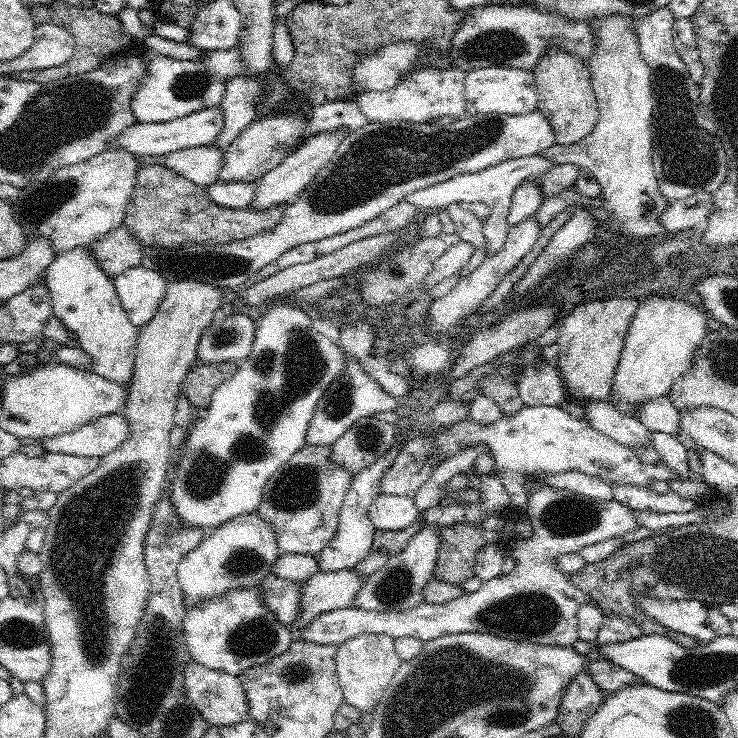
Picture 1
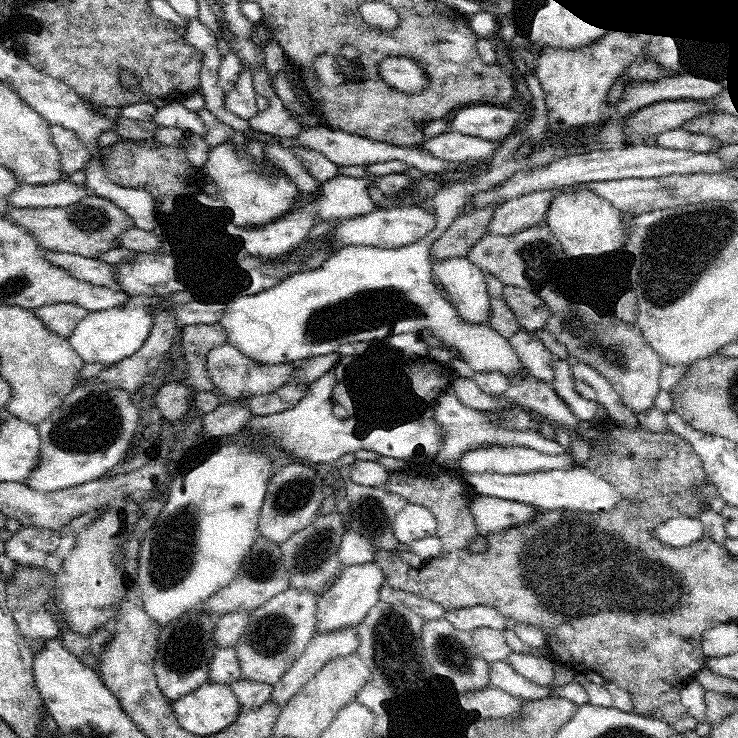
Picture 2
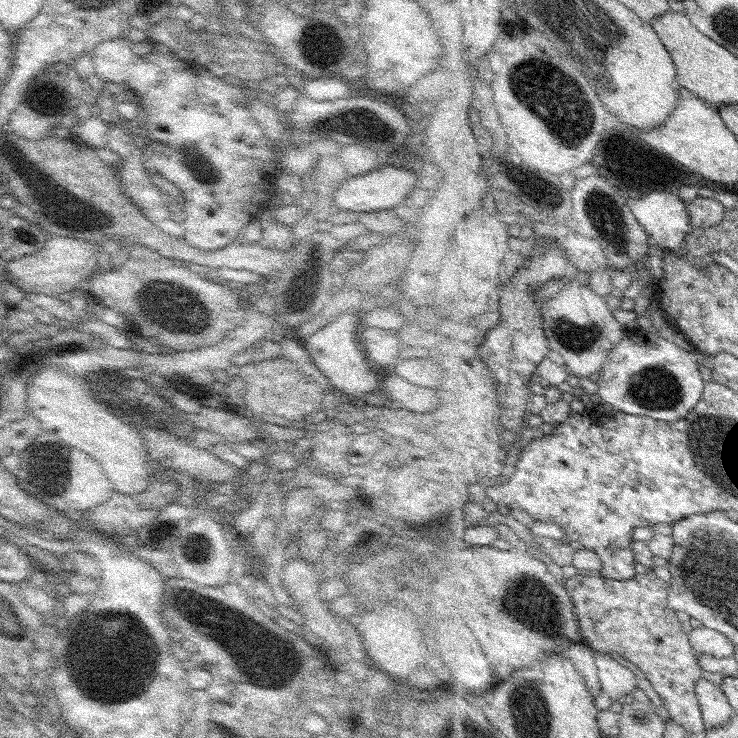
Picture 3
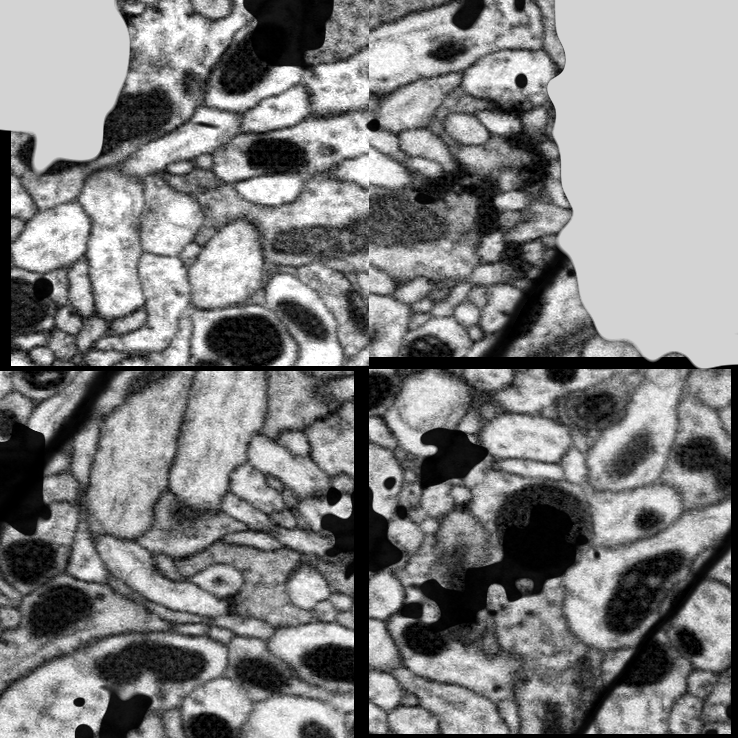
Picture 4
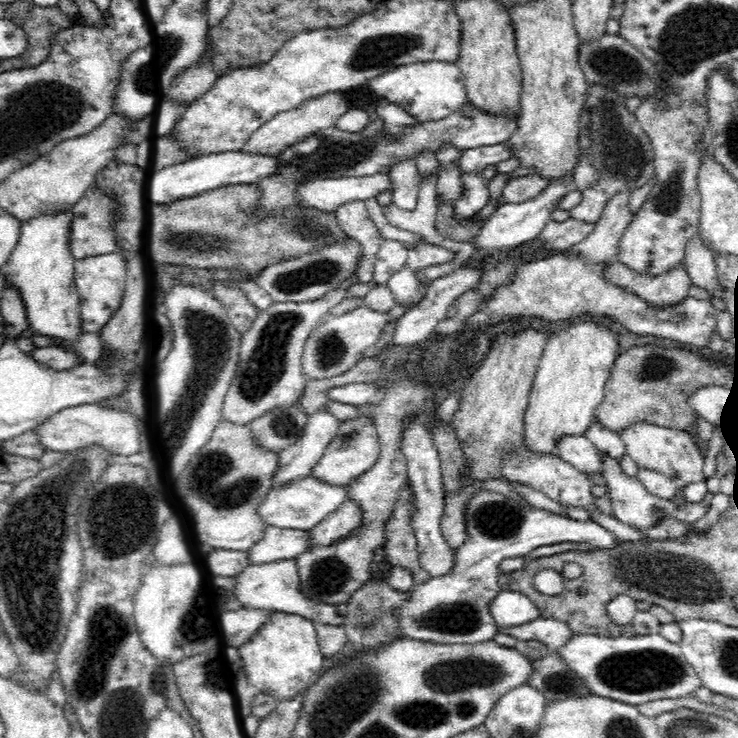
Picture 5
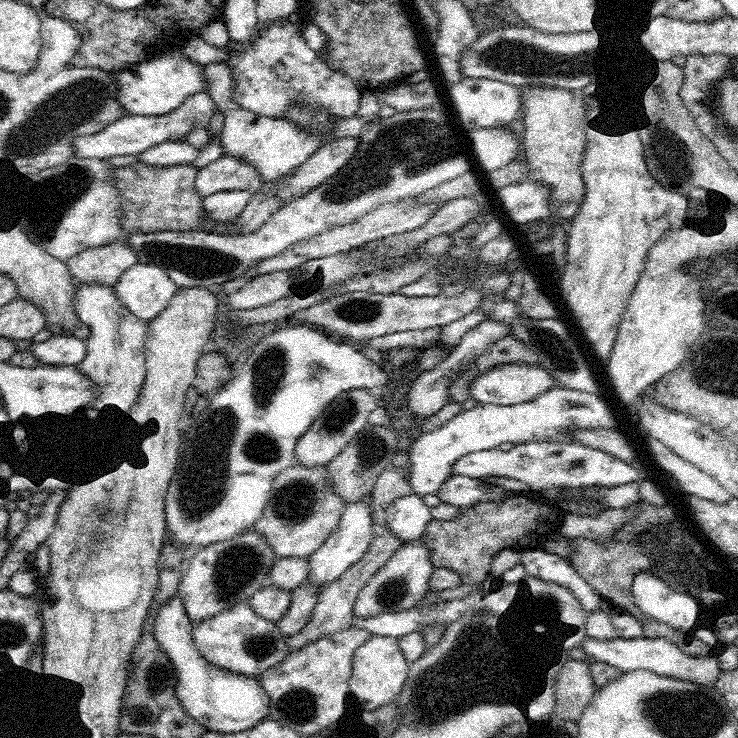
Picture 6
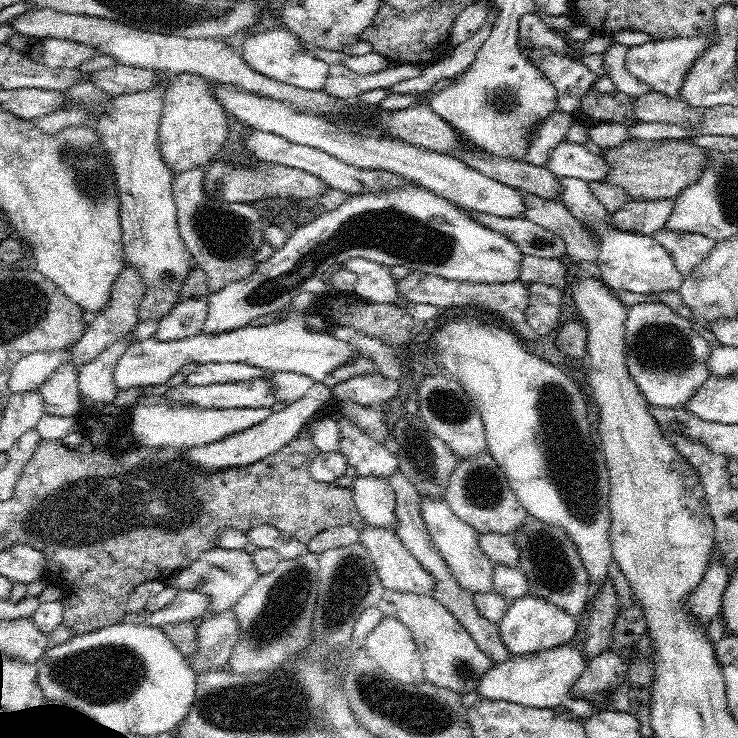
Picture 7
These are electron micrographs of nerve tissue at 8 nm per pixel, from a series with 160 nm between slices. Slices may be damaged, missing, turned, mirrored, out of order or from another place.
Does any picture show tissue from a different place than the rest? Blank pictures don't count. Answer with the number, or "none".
3

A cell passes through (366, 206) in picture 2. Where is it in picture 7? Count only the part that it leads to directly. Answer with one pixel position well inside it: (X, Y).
(494, 104)

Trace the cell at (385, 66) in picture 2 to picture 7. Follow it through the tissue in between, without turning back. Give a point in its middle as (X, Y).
(334, 22)

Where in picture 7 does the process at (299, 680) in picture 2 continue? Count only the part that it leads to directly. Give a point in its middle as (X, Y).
(397, 570)

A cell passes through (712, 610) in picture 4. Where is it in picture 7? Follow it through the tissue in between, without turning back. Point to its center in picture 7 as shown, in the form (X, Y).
(390, 646)

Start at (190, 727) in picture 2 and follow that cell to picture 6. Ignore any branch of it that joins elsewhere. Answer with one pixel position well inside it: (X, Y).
(237, 640)

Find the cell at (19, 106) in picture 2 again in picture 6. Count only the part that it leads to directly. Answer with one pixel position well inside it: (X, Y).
(9, 30)

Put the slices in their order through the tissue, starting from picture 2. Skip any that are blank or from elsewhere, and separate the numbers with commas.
2, 7, 6, 1, 5, 4

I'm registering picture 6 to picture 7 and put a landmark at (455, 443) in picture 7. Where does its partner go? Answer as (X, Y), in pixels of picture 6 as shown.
(317, 474)

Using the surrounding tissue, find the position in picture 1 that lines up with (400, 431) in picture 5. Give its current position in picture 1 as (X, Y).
(476, 429)

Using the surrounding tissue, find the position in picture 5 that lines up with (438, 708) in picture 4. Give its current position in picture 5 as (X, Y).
(5, 698)

